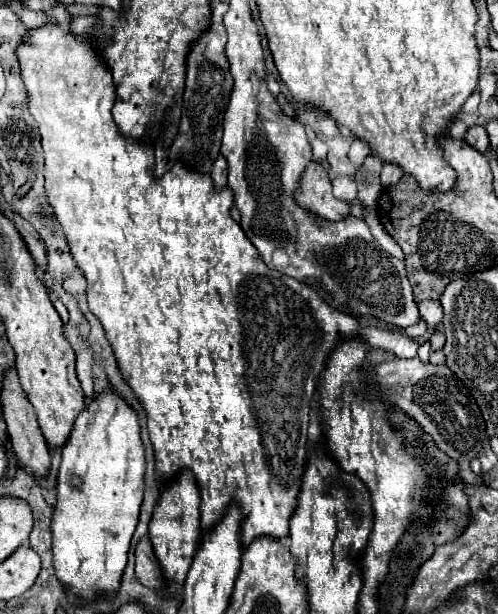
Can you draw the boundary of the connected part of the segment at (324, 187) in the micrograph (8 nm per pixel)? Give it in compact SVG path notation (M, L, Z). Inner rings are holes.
M309 163L309 167L303 171L295 193L295 203L311 209L327 221L341 221L351 215L351 205L331 193L329 175L319 163Z

